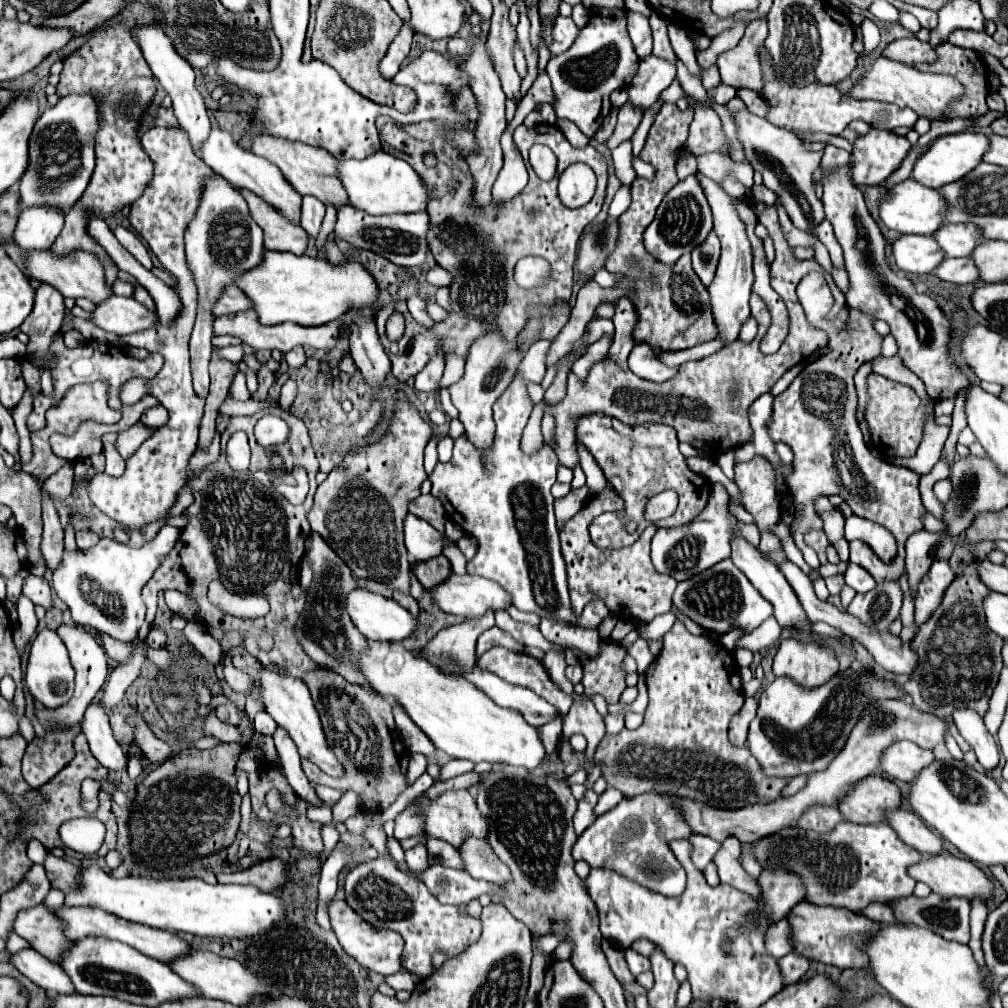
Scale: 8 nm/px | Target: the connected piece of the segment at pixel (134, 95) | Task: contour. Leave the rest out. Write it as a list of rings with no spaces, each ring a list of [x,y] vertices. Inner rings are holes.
[[[116,23],[106,29],[96,31],[78,51],[64,59],[64,69],[60,73],[58,97],[70,93],[100,93],[100,101],[104,101],[104,113],[100,119],[100,133],[96,135],[96,169],[92,175],[92,185],[84,191],[74,207],[68,211],[64,233],[56,239],[52,251],[68,253],[72,249],[84,249],[96,253],[104,261],[106,283],[112,287],[116,281],[116,265],[112,259],[100,251],[100,247],[88,237],[86,221],[89,212],[96,209],[100,217],[112,215],[112,211],[120,211],[122,205],[130,205],[140,197],[144,185],[152,179],[152,161],[140,149],[140,141],[136,139],[136,127],[142,111],[154,97],[154,75],[144,61],[140,47],[130,35],[130,27],[126,23]]]

